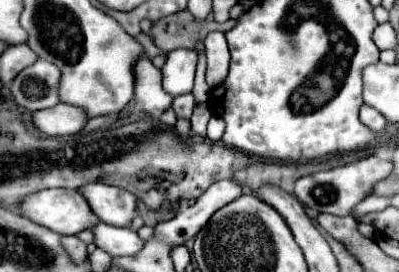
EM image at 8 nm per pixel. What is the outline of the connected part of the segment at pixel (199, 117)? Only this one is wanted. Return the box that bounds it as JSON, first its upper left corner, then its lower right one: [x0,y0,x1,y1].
[190,103,212,137]

